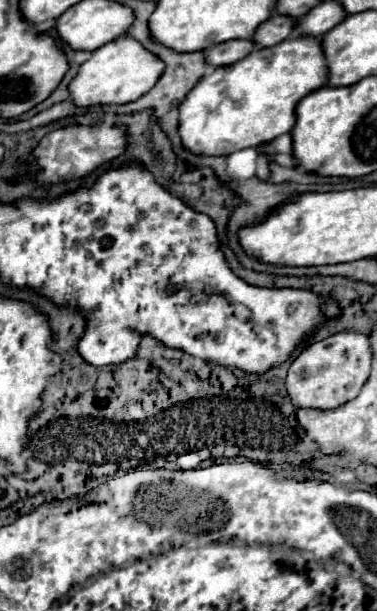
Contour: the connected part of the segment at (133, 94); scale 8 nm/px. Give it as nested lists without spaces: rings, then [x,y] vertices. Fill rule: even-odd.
[[[123,35],[95,49],[91,59],[79,67],[79,75],[69,85],[71,101],[77,107],[131,103],[141,95],[145,95],[159,81],[159,77],[163,75],[163,69],[165,69],[165,63],[157,55],[147,51],[137,39]]]

